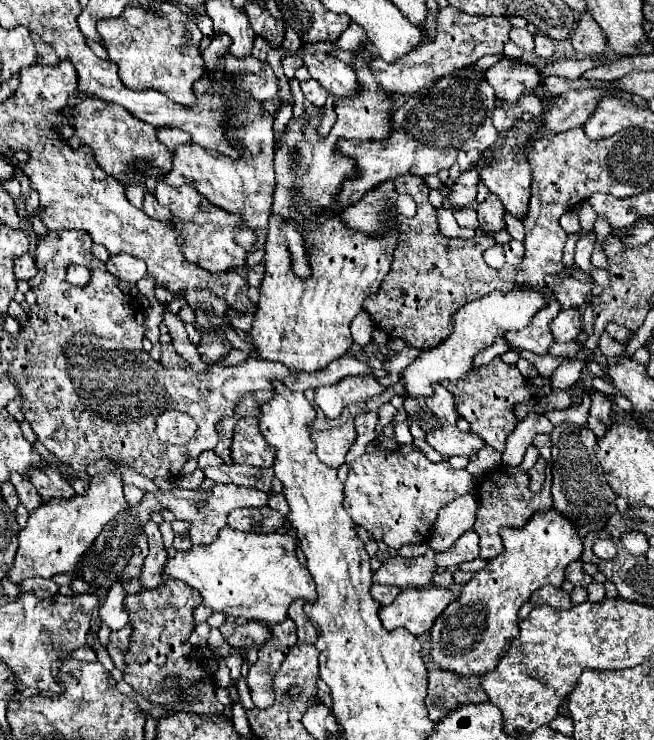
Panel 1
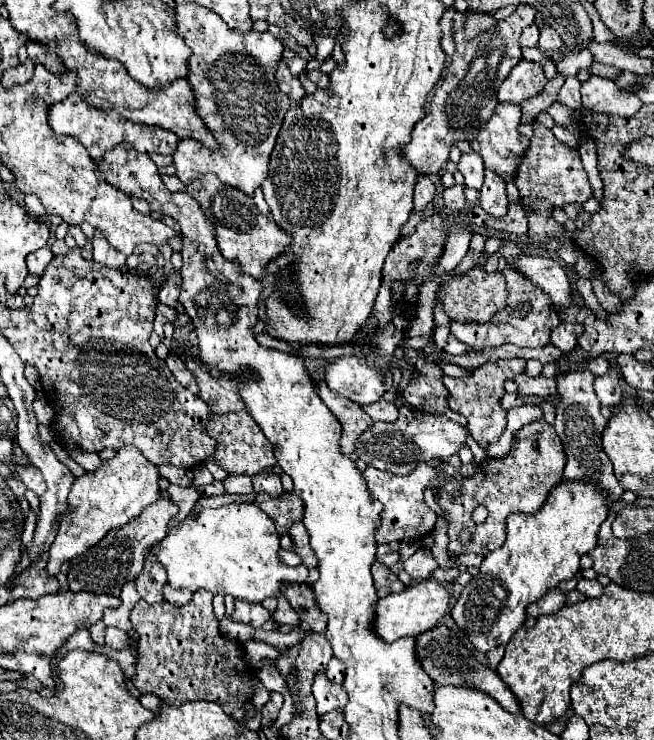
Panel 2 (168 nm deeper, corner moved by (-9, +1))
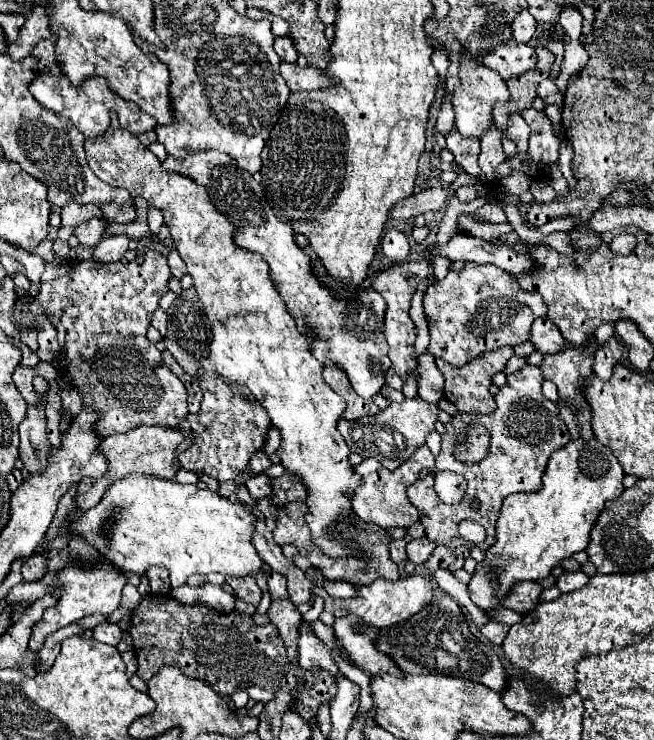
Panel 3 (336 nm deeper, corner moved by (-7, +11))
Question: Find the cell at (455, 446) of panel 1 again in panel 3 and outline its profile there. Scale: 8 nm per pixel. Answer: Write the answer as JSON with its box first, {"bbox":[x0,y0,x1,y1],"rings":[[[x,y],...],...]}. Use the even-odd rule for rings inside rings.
{"bbox":[337,397,437,471],"rings":[[[413,397],[401,403],[391,403],[377,415],[367,415],[351,423],[339,419],[337,429],[353,453],[359,453],[361,457],[375,457],[383,467],[393,471],[403,465],[419,445],[425,443],[425,437],[435,429],[435,421],[437,405],[431,405],[421,397]]]}

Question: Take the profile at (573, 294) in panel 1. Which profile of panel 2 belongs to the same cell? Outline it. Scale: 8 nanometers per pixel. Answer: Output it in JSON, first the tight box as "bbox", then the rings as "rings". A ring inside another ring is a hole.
{"bbox":[517,257,573,305],"rings":[[[521,257],[517,263],[517,269],[533,281],[537,287],[541,287],[555,305],[573,305],[573,293],[571,293],[571,283],[569,275],[563,265],[559,265],[555,259],[545,259],[545,257]]]}

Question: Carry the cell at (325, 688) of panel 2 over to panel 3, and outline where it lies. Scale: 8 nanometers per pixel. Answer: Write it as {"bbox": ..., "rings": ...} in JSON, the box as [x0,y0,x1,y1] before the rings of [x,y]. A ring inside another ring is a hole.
{"bbox":[297,623,339,677],"rings":[[[299,623],[299,641],[297,641],[297,659],[303,669],[323,667],[333,677],[339,677],[339,669],[331,657],[331,651],[321,643],[321,639],[311,629],[311,623]]]}

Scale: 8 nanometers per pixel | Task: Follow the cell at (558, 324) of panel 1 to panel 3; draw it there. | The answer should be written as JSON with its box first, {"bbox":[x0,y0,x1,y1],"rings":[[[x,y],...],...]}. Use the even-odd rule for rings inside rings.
{"bbox":[529,317,565,355],"rings":[[[541,317],[531,325],[529,341],[533,343],[535,351],[539,351],[543,355],[559,353],[565,347],[565,341],[563,341],[559,329],[555,329],[555,325],[551,325],[551,321],[547,317]]]}

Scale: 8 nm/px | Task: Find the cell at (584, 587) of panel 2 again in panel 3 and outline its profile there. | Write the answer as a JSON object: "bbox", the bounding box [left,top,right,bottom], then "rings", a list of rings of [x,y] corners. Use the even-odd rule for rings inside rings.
{"bbox":[555,571,589,593],"rings":[[[565,571],[565,573],[561,573],[561,575],[557,577],[555,585],[557,585],[557,589],[559,589],[561,593],[567,593],[567,591],[575,591],[575,589],[587,585],[587,581],[589,581],[589,577],[587,577],[585,573],[581,573],[581,571],[573,571],[573,573]]]}

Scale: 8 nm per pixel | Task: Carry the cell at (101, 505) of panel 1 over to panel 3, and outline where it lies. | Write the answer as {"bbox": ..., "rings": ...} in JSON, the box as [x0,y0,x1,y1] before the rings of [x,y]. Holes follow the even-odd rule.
{"bbox":[75,425,185,511],"rings":[[[139,425],[135,429],[129,429],[127,433],[117,433],[117,435],[105,437],[99,451],[107,455],[109,471],[101,479],[81,481],[79,493],[83,493],[83,495],[77,495],[75,505],[81,507],[83,511],[87,511],[87,507],[95,505],[101,499],[101,495],[113,481],[123,479],[125,475],[131,475],[131,473],[149,473],[159,479],[175,479],[175,473],[179,471],[175,453],[177,453],[179,443],[183,443],[183,441],[185,441],[185,435],[181,429],[167,429],[165,425]]]}

